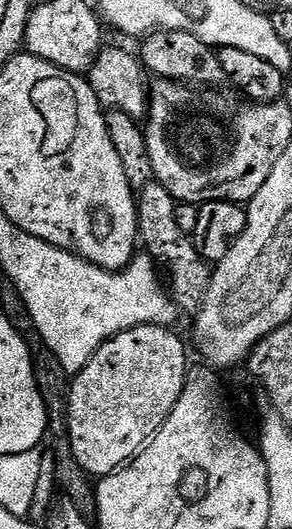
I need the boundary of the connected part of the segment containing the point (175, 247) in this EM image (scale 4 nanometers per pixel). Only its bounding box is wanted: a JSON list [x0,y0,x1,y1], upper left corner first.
[136,182,212,314]

